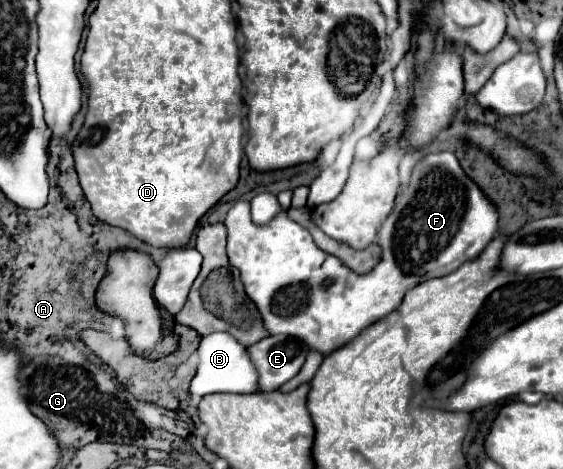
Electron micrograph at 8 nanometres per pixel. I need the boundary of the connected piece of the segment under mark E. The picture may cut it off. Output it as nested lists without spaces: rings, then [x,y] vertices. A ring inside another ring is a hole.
[[[269,336],[247,348],[259,374],[259,392],[273,392],[291,380],[307,356],[305,344],[289,336]]]

